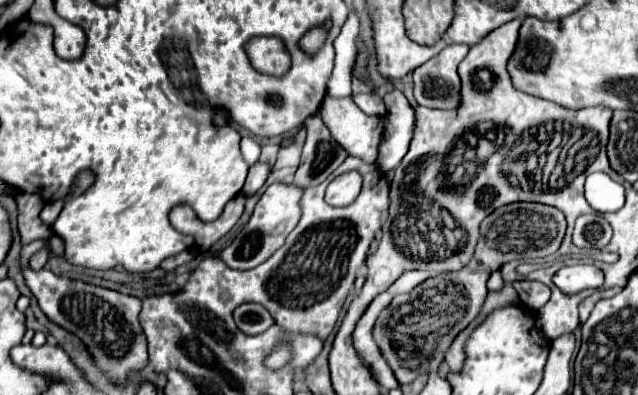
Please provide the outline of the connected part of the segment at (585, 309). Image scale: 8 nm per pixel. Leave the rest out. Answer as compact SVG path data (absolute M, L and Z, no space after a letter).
M613 287L613 289L605 289L605 291L595 291L591 297L587 297L585 301L581 301L581 305L578 306L580 325L582 325L589 317L595 303L599 299L612 298L613 295L617 295L621 289L619 287Z

